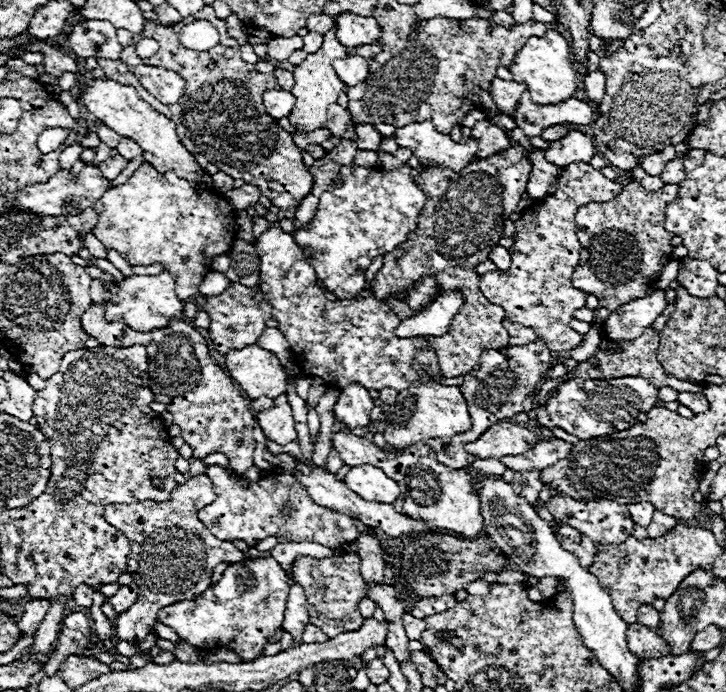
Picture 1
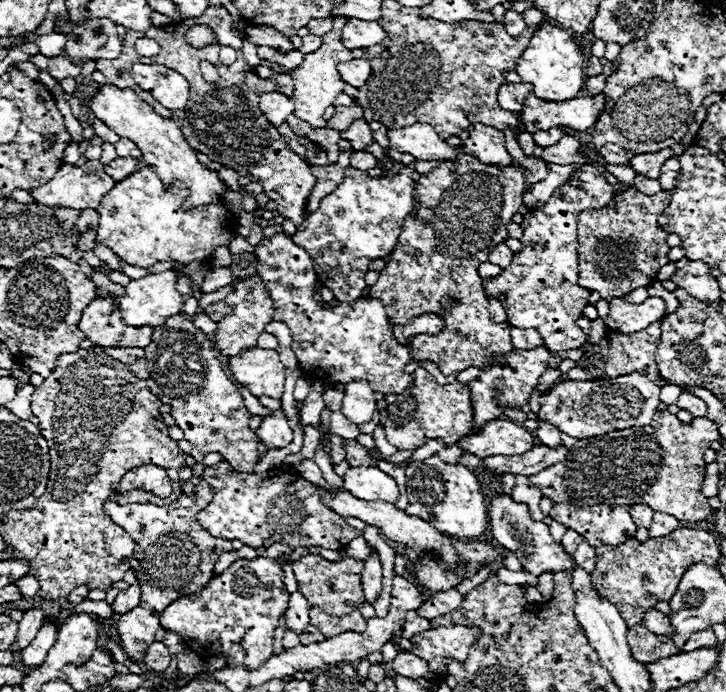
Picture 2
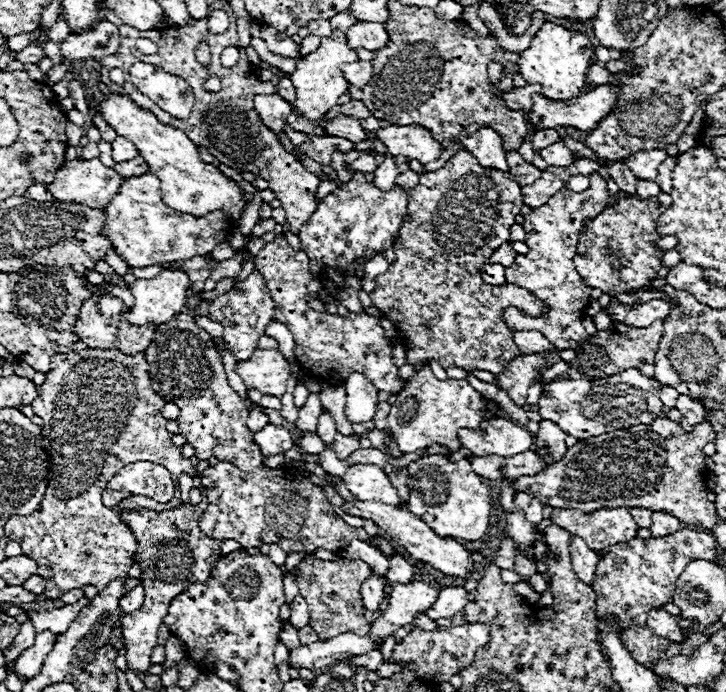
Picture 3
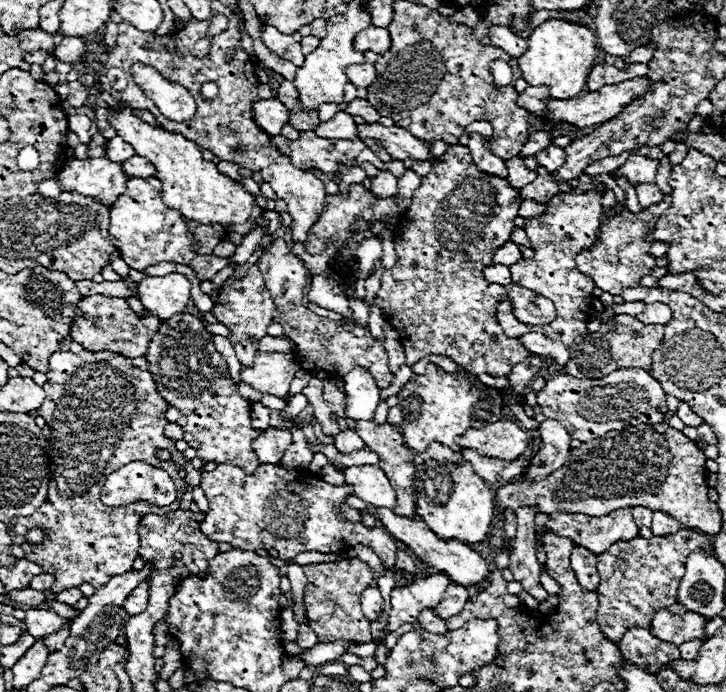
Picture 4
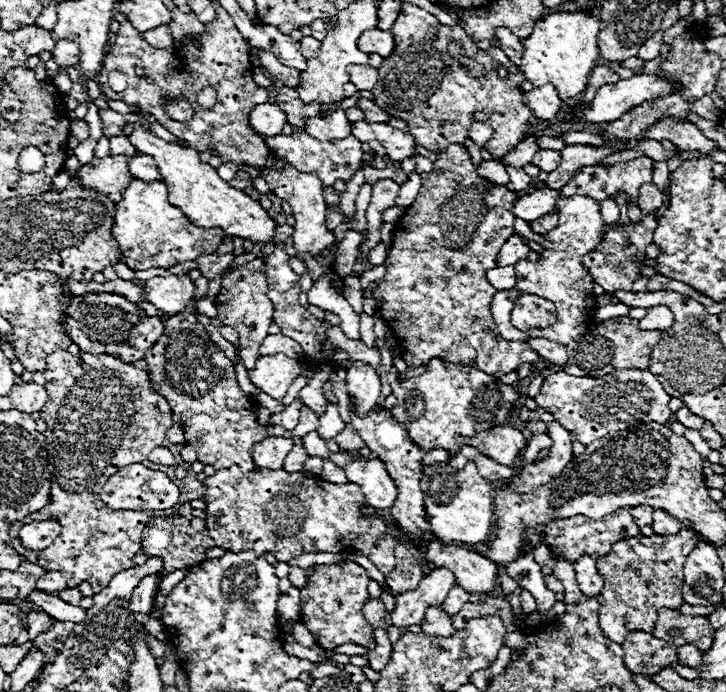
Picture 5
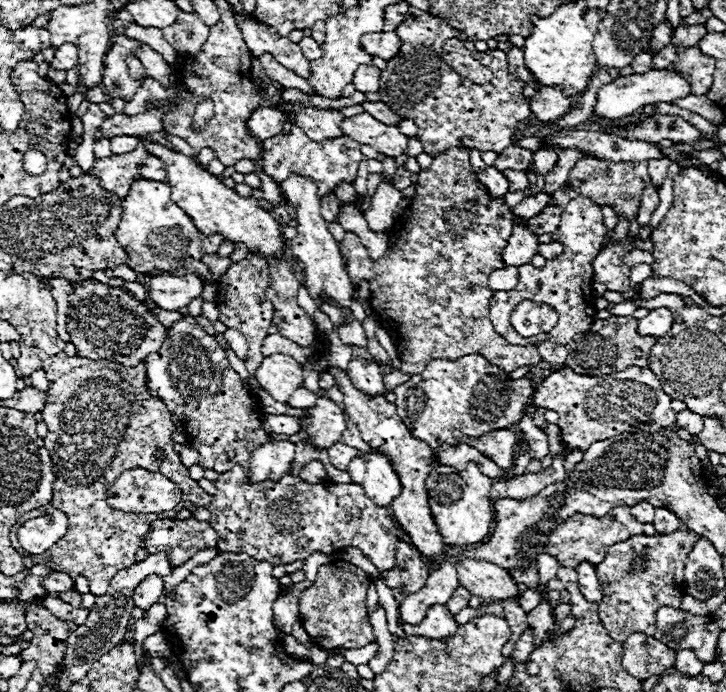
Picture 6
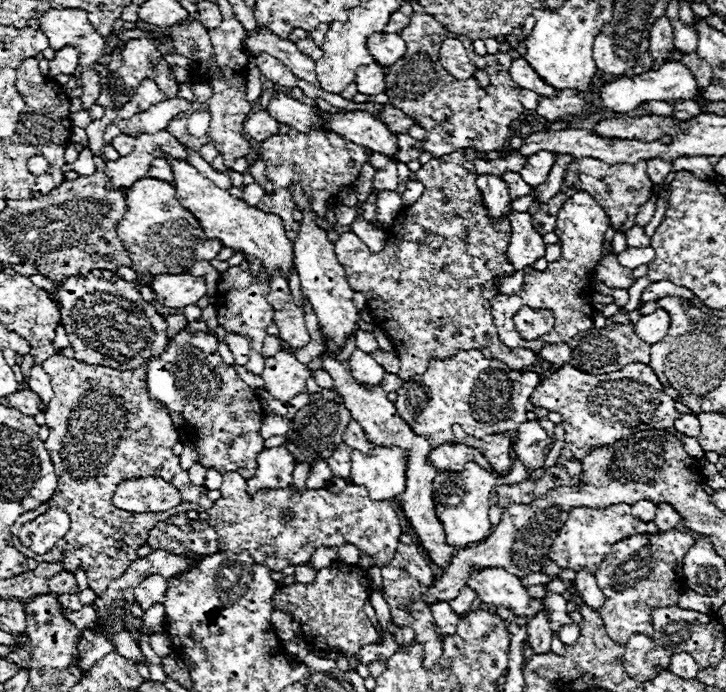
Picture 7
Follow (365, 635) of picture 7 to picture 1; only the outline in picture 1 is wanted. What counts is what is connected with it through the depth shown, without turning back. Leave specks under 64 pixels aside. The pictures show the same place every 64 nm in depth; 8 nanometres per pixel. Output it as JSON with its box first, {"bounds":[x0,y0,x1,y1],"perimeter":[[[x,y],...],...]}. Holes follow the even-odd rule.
{"bounds":[294,552,366,638],"perimeter":[[[346,552],[334,558],[298,556],[294,562],[294,582],[306,592],[310,624],[318,626],[328,638],[356,630],[364,624],[358,604],[362,598],[366,598],[366,584],[360,574],[360,556],[356,552]]]}

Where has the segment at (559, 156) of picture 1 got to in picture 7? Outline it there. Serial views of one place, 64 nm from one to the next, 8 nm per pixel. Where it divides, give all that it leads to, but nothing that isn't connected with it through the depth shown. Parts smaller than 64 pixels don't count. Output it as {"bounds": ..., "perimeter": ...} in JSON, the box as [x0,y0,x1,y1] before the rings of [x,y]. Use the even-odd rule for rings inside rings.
{"bounds":[520,152,556,186],"perimeter":[[[536,152],[528,158],[528,164],[520,170],[520,174],[524,176],[524,180],[528,180],[530,186],[538,186],[546,180],[554,160],[556,160],[556,154],[552,152]]]}

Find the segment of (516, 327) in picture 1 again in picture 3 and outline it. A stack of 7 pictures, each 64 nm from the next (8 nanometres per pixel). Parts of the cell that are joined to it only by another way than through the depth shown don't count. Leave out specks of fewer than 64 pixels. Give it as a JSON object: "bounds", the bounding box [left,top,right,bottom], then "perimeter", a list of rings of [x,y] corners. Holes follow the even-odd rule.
{"bounds":[514,330,556,352],"perimeter":[[[528,330],[528,332],[514,332],[514,344],[522,350],[522,352],[554,352],[556,348],[552,348],[552,344],[548,344],[548,340],[544,340],[544,336],[536,330]]]}

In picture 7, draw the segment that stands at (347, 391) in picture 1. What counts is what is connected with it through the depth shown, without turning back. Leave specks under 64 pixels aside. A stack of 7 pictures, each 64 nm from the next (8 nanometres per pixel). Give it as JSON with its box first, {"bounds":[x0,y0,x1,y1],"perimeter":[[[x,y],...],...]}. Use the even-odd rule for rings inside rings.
{"bounds":[350,350,384,386],"perimeter":[[[358,350],[352,354],[350,358],[350,372],[352,376],[368,386],[380,386],[382,384],[382,376],[384,376],[384,368],[366,352]]]}

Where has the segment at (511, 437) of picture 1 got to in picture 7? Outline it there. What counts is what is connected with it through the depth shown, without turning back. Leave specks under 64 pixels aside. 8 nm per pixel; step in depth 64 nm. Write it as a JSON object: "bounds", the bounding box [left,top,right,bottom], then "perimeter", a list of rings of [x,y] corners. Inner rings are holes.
{"bounds":[454,426,512,474],"perimeter":[[[454,426],[454,436],[456,436],[456,440],[454,440],[456,444],[468,444],[468,446],[480,450],[488,458],[492,468],[496,468],[498,474],[504,474],[510,470],[510,466],[512,466],[510,434],[488,434],[482,440],[478,440],[474,436],[468,436],[460,426]]]}

